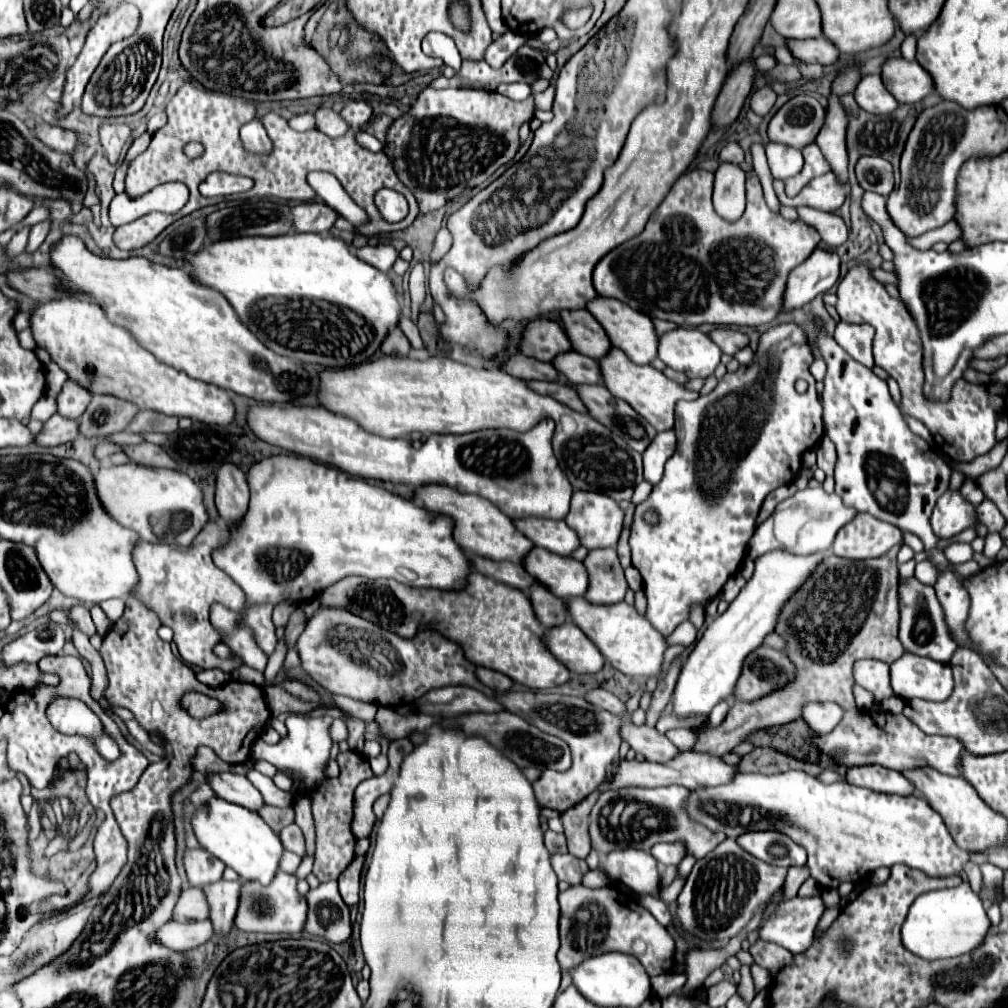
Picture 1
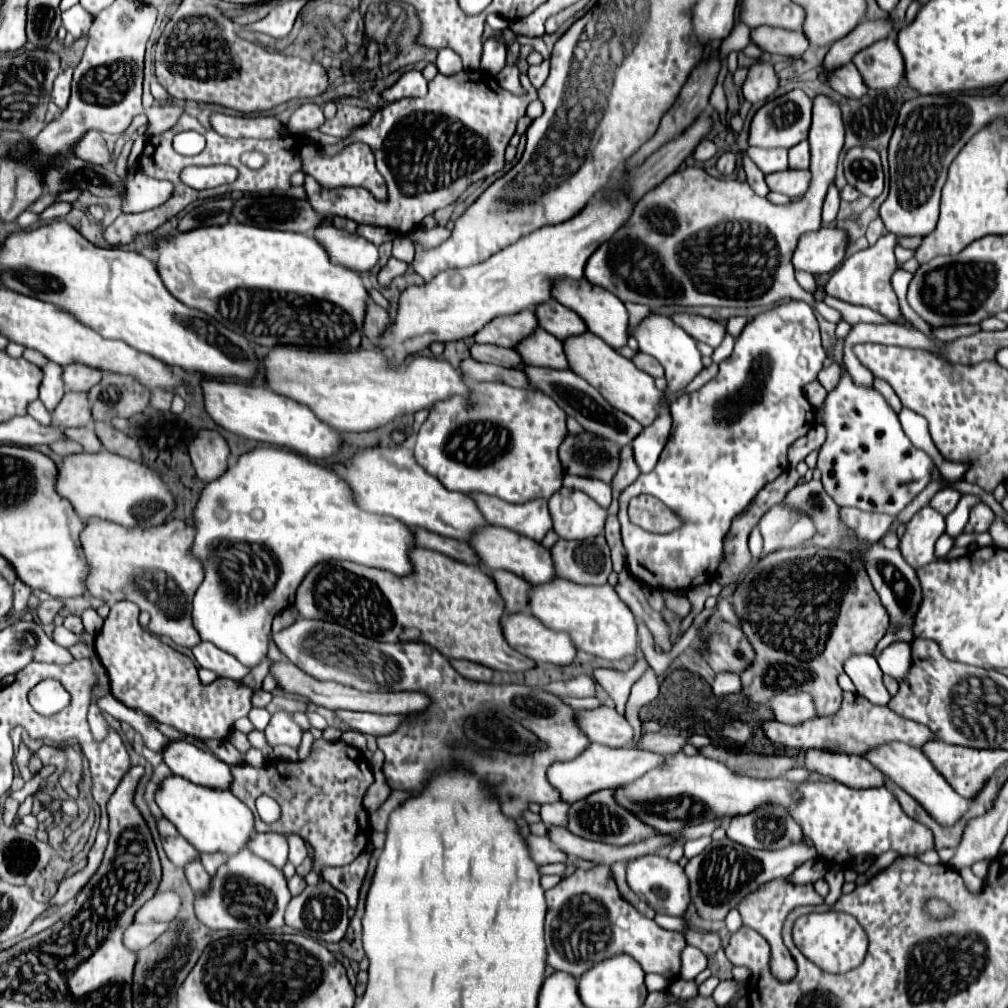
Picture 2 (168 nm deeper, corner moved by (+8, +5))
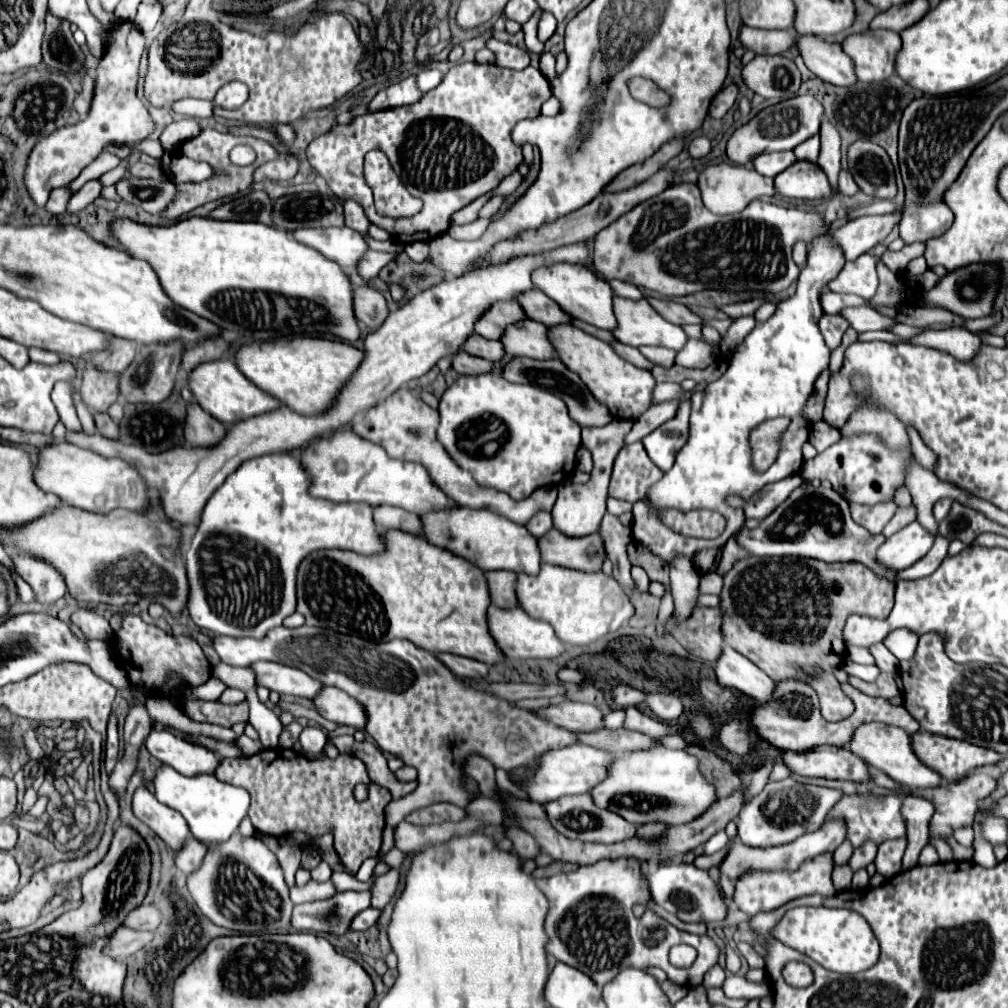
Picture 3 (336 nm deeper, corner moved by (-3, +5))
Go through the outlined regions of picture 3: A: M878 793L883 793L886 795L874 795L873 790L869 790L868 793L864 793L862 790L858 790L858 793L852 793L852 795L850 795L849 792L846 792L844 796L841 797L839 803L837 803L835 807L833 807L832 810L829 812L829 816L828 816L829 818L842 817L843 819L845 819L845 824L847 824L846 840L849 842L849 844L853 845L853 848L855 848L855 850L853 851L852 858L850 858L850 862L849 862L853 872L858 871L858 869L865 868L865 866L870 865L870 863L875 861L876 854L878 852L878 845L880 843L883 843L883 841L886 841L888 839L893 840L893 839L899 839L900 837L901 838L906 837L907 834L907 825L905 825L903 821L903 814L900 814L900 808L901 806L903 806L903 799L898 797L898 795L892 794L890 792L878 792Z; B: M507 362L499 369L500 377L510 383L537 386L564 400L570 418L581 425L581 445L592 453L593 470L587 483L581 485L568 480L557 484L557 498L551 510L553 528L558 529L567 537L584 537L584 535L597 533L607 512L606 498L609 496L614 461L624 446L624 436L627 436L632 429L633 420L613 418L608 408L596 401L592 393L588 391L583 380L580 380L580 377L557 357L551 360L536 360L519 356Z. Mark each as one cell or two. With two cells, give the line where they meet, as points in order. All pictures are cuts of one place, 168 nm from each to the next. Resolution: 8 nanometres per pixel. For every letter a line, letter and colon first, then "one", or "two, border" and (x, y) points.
A: two, border (878, 844), (873, 840), (866, 839), (855, 848)
B: two, border (612, 417), (601, 426), (581, 428)

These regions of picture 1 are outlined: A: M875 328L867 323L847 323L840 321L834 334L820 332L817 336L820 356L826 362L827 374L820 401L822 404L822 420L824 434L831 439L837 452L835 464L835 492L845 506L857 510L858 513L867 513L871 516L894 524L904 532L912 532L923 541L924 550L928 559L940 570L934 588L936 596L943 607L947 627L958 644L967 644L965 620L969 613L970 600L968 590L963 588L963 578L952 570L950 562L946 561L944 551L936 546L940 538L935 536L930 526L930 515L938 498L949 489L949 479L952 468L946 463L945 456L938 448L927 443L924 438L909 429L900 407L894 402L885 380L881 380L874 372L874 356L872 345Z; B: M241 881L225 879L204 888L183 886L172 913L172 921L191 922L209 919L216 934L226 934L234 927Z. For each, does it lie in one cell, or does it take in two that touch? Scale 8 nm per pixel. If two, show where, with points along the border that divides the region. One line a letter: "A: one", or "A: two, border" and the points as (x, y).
A: two, border (832, 335), (834, 341), (854, 360), (871, 369)
B: two, border (203, 889), (208, 907), (208, 918)

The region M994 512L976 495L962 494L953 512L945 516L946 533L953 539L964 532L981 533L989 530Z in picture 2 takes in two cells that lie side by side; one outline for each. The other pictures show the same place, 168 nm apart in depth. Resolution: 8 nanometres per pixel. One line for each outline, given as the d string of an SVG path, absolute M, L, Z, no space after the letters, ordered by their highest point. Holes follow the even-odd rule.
M962 494L953 512L945 516L946 533L948 533L951 538L955 539L965 532L970 511L976 503L980 503L980 498L976 495Z
M984 502L976 503L970 511L969 521L965 527L967 533L981 533L989 530L994 521L994 512Z

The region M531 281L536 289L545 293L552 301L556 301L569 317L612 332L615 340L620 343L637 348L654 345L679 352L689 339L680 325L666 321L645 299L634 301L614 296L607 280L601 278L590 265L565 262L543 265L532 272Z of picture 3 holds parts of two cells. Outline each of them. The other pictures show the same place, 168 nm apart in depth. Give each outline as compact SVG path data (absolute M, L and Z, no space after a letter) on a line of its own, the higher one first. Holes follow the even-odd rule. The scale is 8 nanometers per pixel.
M560 264L543 265L531 274L532 284L545 293L549 299L556 301L558 306L571 318L580 319L611 332L617 322L614 310L614 294L607 280L601 278L590 265Z
M614 296L614 310L617 325L611 332L615 340L620 341L620 343L637 348L643 345L654 345L679 352L689 339L680 325L666 321L645 299L634 301Z

